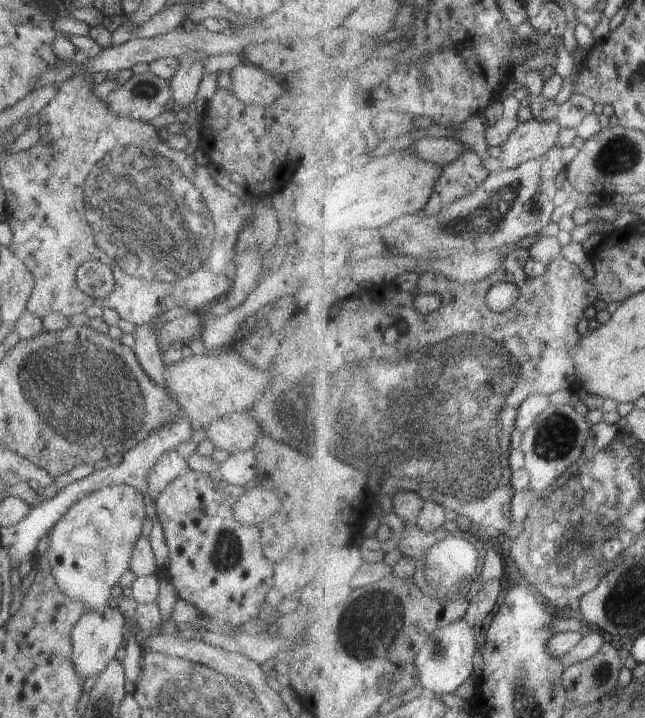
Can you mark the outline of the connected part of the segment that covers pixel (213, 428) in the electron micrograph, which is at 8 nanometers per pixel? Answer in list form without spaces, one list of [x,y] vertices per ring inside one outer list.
[[[232,414],[232,416],[224,416],[224,418],[212,420],[206,427],[205,438],[212,440],[216,449],[226,450],[229,455],[233,455],[237,452],[244,452],[254,448],[258,436],[262,436],[260,434],[260,426],[250,414]]]

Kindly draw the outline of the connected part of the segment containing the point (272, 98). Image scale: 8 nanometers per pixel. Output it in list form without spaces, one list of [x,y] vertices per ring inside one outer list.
[[[240,64],[229,72],[232,80],[232,94],[250,106],[274,106],[276,100],[280,100],[286,90],[282,90],[282,84],[273,75],[252,64]]]

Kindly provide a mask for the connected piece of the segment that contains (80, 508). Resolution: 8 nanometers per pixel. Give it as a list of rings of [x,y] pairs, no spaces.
[[[126,484],[100,488],[100,490],[87,494],[84,498],[78,499],[50,530],[48,534],[50,546],[44,554],[62,594],[66,598],[70,598],[72,602],[82,602],[86,612],[98,612],[109,606],[110,592],[112,592],[114,584],[118,584],[120,577],[129,569],[132,549],[138,537],[141,536],[142,522],[145,519],[144,496],[140,492],[136,492],[134,487]]]

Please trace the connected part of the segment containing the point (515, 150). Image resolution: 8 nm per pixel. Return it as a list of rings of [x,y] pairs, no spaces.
[[[558,117],[552,120],[533,118],[521,122],[503,148],[501,160],[504,167],[515,169],[542,158],[558,144],[560,130],[562,126]]]

